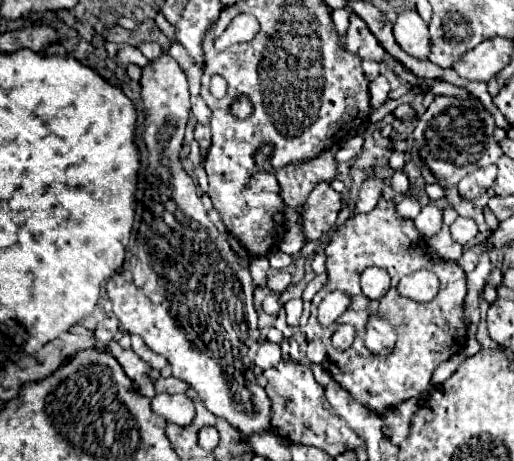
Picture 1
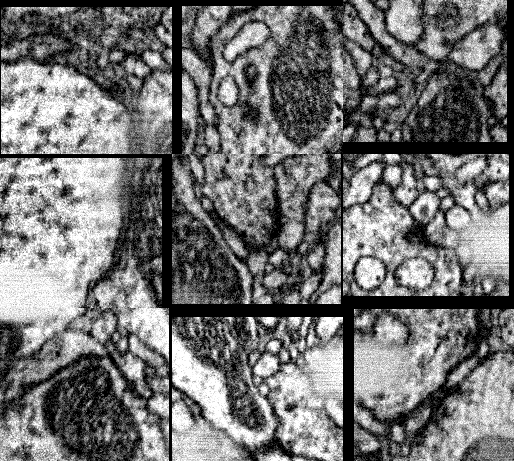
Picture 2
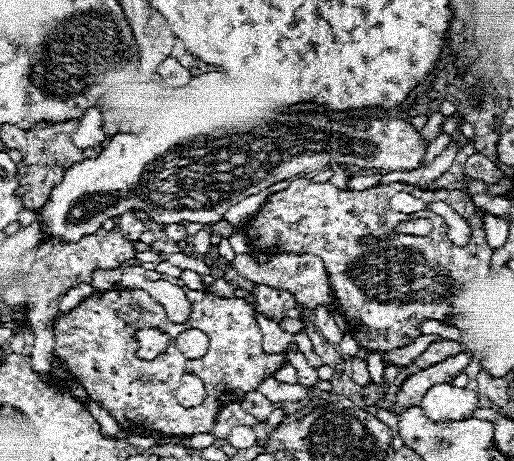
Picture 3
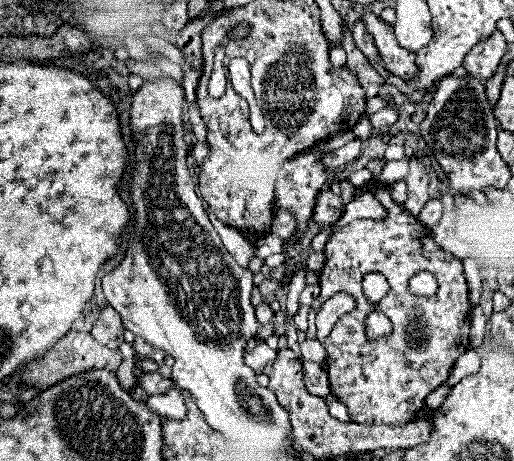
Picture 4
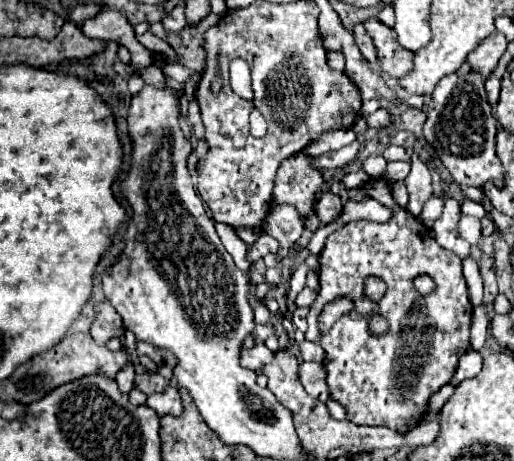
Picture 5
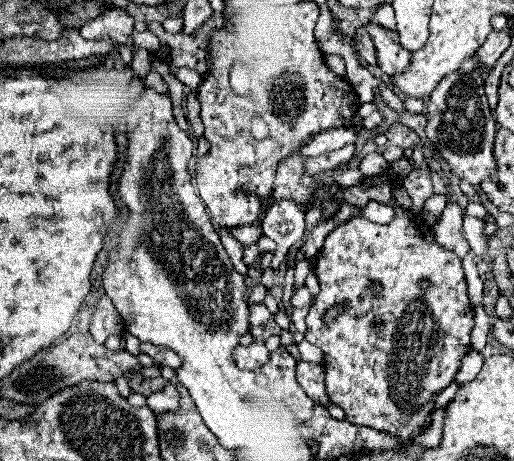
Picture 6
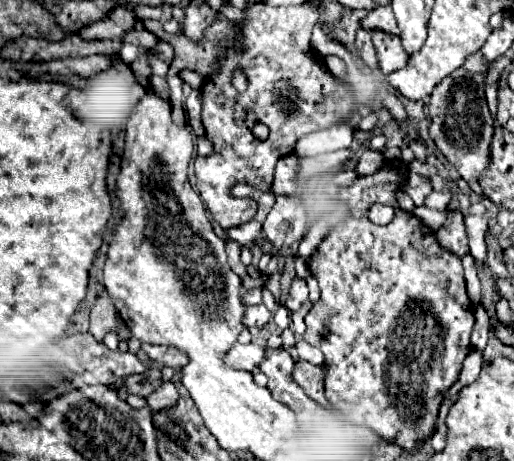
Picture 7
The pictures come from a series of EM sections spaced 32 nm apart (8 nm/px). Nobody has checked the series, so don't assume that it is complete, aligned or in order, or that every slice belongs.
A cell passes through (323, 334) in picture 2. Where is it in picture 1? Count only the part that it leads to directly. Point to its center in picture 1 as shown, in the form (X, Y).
(335, 304)

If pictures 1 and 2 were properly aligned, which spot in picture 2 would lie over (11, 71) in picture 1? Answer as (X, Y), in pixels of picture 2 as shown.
(11, 77)

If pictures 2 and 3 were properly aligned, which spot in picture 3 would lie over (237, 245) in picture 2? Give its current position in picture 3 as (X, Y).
(240, 211)

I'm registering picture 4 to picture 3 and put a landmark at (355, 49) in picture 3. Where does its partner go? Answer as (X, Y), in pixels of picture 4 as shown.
(68, 148)

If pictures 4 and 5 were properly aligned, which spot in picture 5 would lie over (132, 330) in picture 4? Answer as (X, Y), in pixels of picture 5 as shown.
(132, 330)

